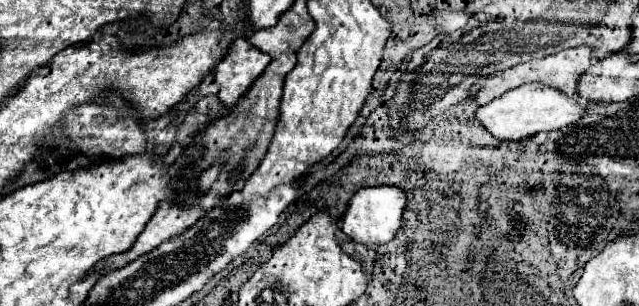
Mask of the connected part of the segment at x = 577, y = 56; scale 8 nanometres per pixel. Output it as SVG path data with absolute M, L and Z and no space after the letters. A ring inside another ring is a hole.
M581 44L581 46L575 46L575 48L567 48L567 50L561 50L557 54L535 58L535 60L531 60L527 64L517 64L517 66L505 70L505 72L493 74L493 78L477 90L475 98L483 106L483 104L489 104L491 100L495 100L497 96L505 94L507 90L513 90L513 88L517 88L517 86L521 86L525 82L545 82L549 86L557 86L557 88L565 90L565 94L575 94L575 90L579 86L579 76L585 74L585 70L593 62L595 62L595 58L593 58L593 48L591 46Z

